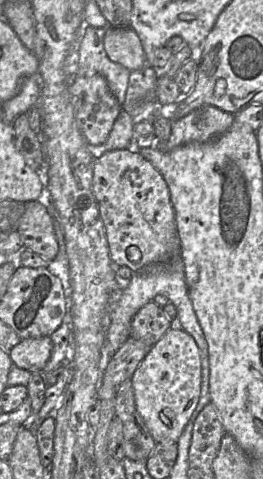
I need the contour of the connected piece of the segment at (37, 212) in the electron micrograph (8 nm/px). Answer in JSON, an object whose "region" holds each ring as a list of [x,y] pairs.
{"region":[[[37,200],[25,202],[25,205],[16,228],[23,248],[30,249],[51,262],[59,250],[52,217],[47,207]]]}

